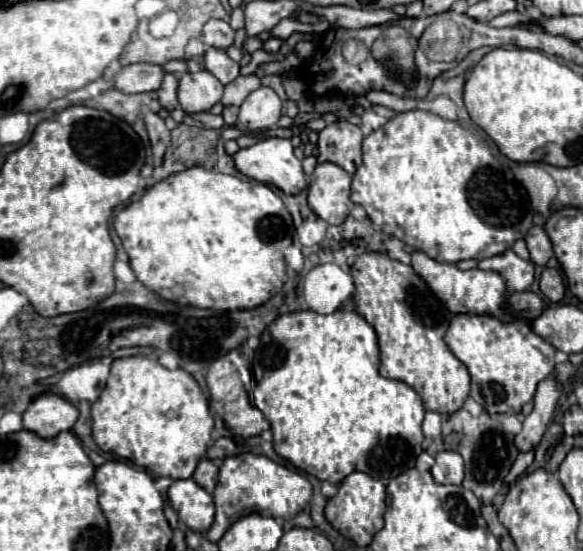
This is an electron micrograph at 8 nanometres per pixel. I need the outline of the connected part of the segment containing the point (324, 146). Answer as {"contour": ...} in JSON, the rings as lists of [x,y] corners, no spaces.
{"contour":[[[339,120],[335,124],[325,126],[319,132],[319,162],[333,162],[347,170],[349,174],[355,174],[355,170],[361,164],[361,142],[363,132],[359,126]]]}

